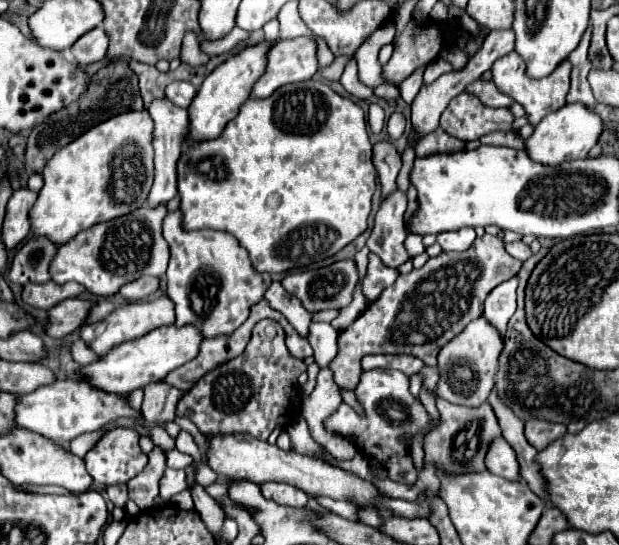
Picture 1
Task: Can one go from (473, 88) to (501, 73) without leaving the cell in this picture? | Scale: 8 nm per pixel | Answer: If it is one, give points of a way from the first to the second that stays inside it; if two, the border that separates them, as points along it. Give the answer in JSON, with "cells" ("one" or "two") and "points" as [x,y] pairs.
{"cells":"two","points":[[492,80],[498,91],[507,95],[507,98],[512,98],[513,102]]}

